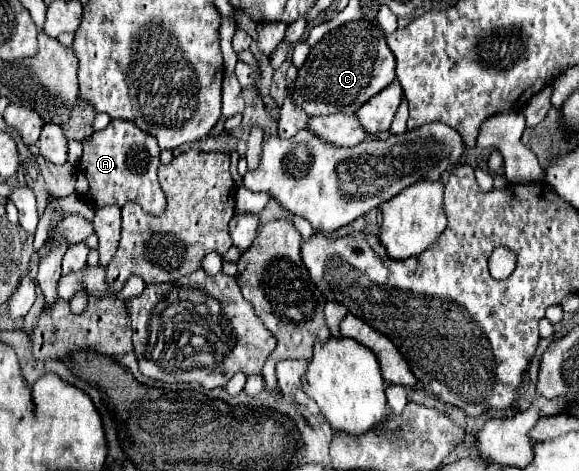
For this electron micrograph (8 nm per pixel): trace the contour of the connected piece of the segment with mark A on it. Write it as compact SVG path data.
M112 119L110 125L102 131L94 131L94 135L90 137L90 143L84 143L84 155L76 167L76 193L92 199L96 207L104 207L104 205L124 205L126 201L138 203L142 205L142 209L150 215L162 215L166 211L166 195L162 193L162 187L158 185L158 171L160 165L160 147L154 141L154 137L150 137L148 133L142 133L142 129L138 129L132 121L126 119Z

